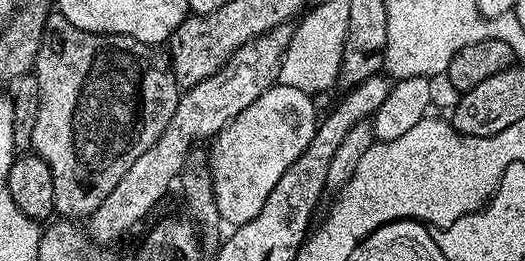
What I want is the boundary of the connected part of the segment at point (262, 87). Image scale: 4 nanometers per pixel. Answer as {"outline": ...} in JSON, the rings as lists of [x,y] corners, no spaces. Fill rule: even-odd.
{"outline":[[[290,24],[277,26],[241,46],[215,74],[199,85],[186,88],[178,96],[175,113],[159,141],[155,141],[155,145],[151,145],[151,149],[147,149],[147,153],[143,153],[143,157],[139,157],[139,161],[135,161],[135,165],[123,173],[123,181],[119,181],[119,185],[111,189],[99,209],[88,216],[87,231],[92,242],[113,245],[109,243],[131,230],[168,193],[169,186],[174,186],[192,144],[205,141],[201,139],[207,141],[214,138],[235,116],[245,111],[251,102],[258,100],[277,83],[282,57],[292,36],[293,27]]]}

